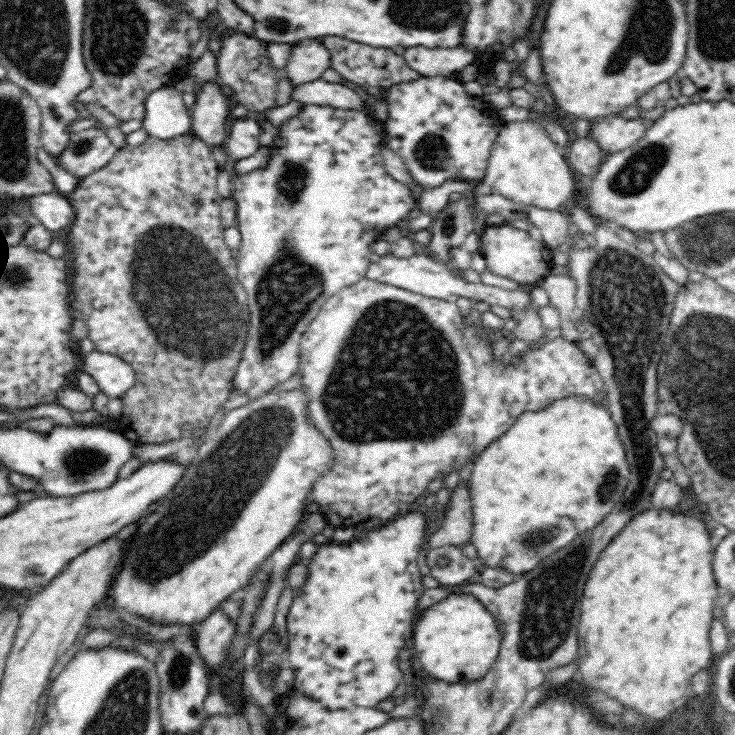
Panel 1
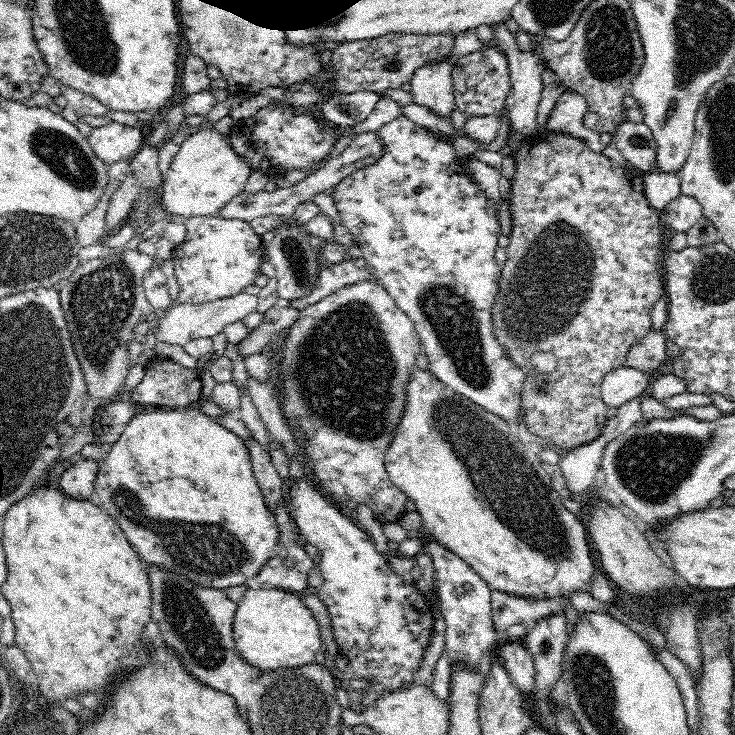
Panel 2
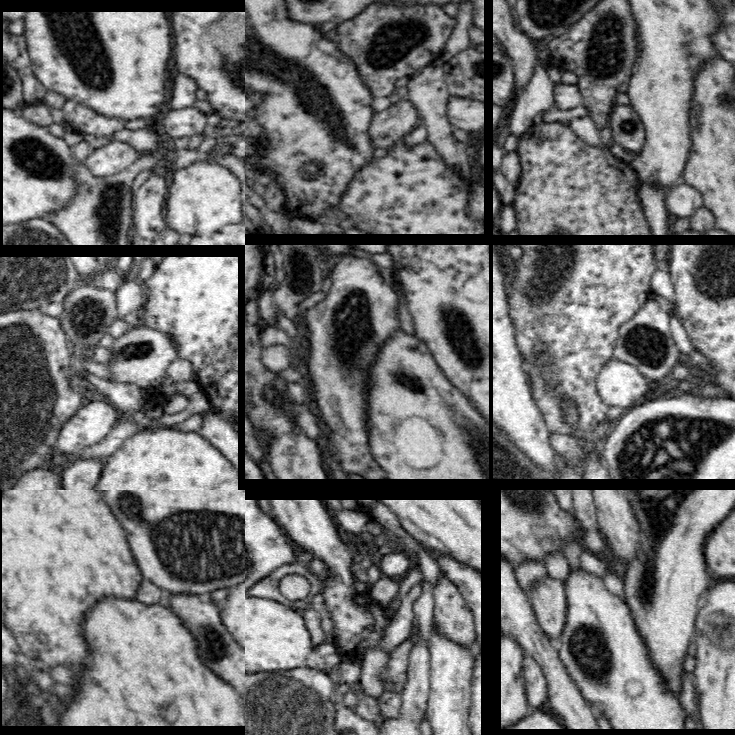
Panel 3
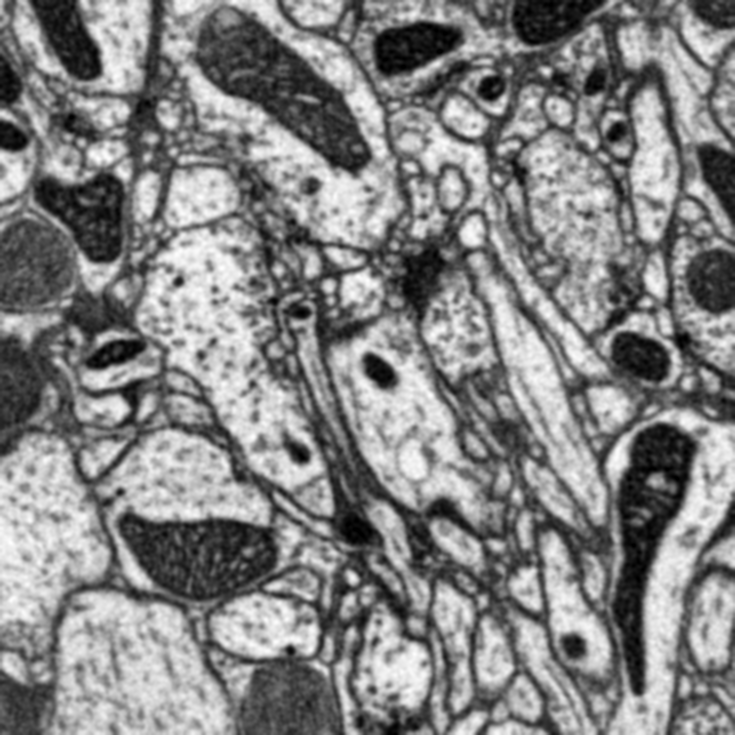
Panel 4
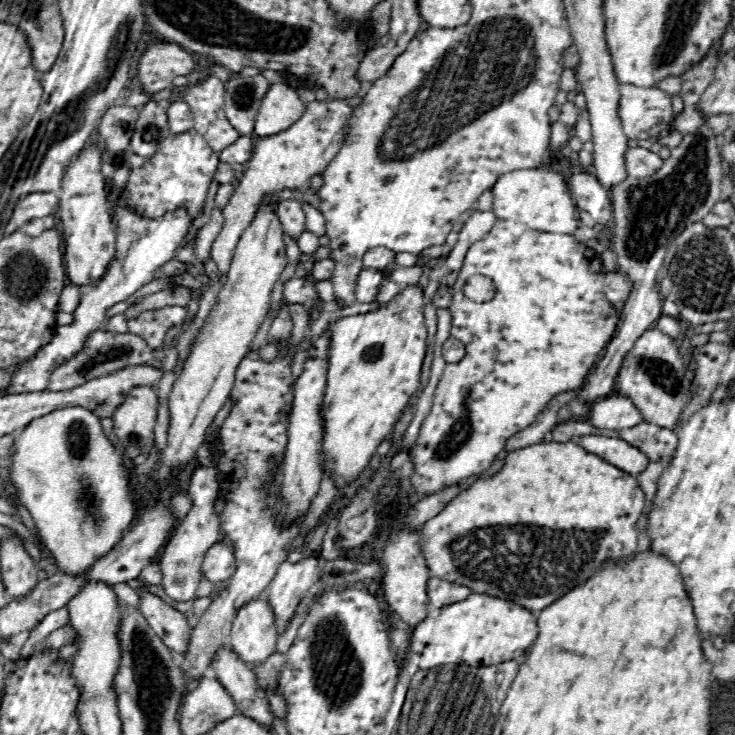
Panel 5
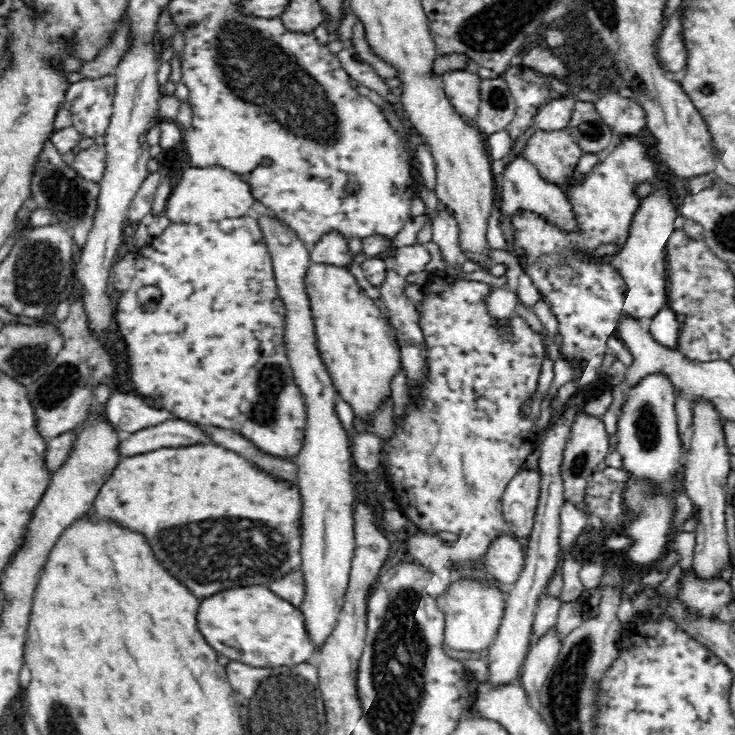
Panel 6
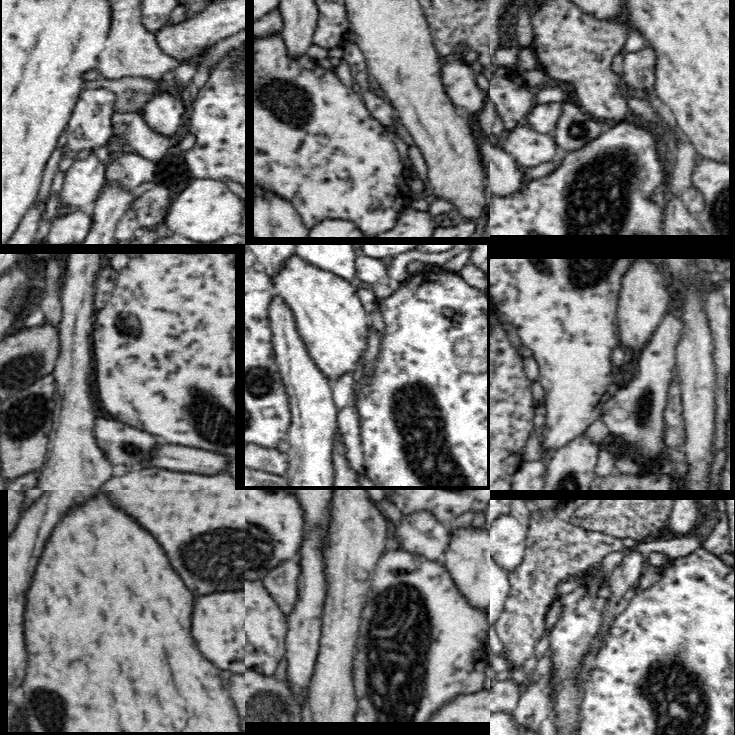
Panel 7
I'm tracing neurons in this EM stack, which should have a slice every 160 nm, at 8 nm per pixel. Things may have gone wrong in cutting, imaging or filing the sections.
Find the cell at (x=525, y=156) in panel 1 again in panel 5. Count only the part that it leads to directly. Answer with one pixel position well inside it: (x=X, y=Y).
(x=540, y=198)

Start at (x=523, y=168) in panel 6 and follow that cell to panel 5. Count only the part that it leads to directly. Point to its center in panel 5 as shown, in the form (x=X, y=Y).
(x=143, y=245)

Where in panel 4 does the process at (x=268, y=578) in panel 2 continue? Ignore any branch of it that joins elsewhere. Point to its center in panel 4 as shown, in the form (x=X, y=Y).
(x=305, y=586)

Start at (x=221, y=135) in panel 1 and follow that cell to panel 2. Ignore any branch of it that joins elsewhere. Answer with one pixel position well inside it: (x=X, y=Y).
(x=525, y=68)

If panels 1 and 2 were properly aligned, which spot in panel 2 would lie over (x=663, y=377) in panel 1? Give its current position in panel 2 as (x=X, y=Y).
(x=71, y=377)

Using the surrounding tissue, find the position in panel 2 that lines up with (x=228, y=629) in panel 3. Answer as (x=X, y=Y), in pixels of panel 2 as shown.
(x=226, y=639)

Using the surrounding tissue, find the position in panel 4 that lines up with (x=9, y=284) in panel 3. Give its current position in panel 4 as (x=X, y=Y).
(x=16, y=273)

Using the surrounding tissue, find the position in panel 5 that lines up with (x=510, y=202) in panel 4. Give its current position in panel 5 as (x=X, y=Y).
(x=224, y=202)

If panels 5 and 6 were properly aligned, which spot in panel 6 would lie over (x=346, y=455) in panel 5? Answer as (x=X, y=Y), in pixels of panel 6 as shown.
(x=394, y=446)

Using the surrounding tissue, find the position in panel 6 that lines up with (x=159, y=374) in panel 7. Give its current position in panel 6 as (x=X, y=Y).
(x=176, y=356)

